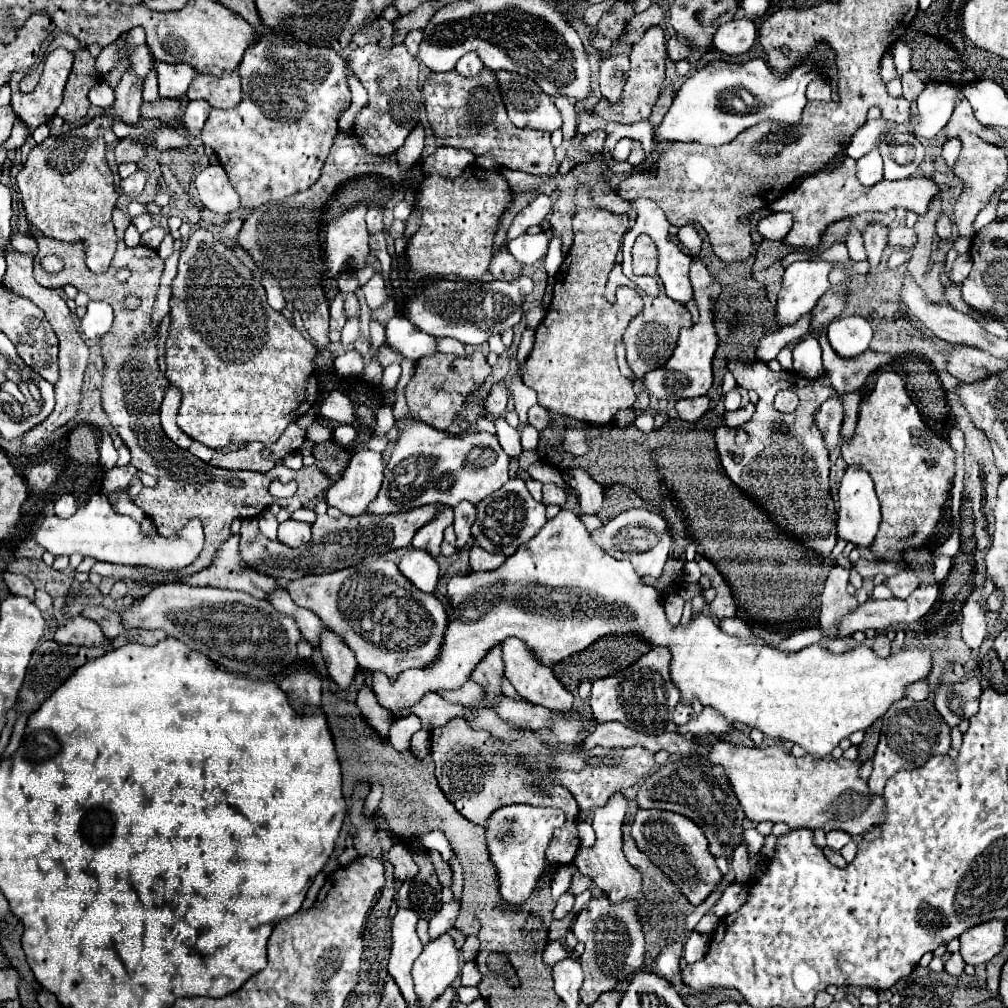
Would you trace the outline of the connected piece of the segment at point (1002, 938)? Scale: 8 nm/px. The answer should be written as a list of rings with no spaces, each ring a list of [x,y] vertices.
[[[990,921],[972,927],[960,935],[960,953],[964,961],[972,967],[986,965],[994,955],[1004,949],[1006,943],[1006,923],[1004,921]]]

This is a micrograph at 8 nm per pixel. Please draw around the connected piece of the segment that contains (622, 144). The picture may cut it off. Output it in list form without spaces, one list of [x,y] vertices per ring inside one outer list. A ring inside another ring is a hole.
[[[620,139],[616,143],[616,149],[614,149],[614,159],[620,159],[620,161],[626,161],[628,155],[630,155],[630,149],[632,149],[632,139]]]

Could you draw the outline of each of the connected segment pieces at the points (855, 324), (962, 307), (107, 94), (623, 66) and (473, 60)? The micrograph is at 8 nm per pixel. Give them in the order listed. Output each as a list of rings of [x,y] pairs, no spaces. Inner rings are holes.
[[[852,315],[834,319],[826,327],[832,349],[842,357],[854,357],[868,349],[872,339],[872,327],[864,317]]]
[[[948,283],[948,285],[946,285],[946,299],[948,299],[948,303],[950,303],[950,305],[952,305],[956,311],[962,311],[962,313],[966,313],[966,315],[980,313],[980,311],[974,311],[972,307],[968,307],[968,305],[962,301],[960,289],[958,289],[956,285],[952,285],[952,283]]]
[[[98,83],[90,89],[90,103],[96,107],[110,107],[114,103],[114,91],[106,83]]]
[[[610,55],[600,61],[600,93],[606,99],[620,99],[622,83],[626,81],[626,71],[630,61],[626,55]]]
[[[466,53],[466,55],[458,61],[458,65],[456,65],[456,71],[458,71],[460,75],[464,75],[464,77],[476,77],[482,69],[484,69],[484,65],[482,65],[482,61],[478,59],[478,55],[474,55],[474,53]]]

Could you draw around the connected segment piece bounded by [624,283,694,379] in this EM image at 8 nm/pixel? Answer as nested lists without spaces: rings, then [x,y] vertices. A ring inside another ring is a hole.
[[[660,283],[660,293],[656,297],[648,297],[644,295],[644,309],[640,315],[636,315],[626,333],[624,333],[624,343],[626,343],[626,361],[628,361],[628,367],[632,369],[634,377],[640,379],[642,375],[646,375],[648,371],[654,371],[658,367],[662,367],[670,355],[674,353],[676,349],[676,341],[678,341],[678,333],[682,327],[692,327],[692,315],[690,311],[686,309],[686,305],[678,303],[678,301],[672,301],[664,289],[662,289],[662,283]]]

